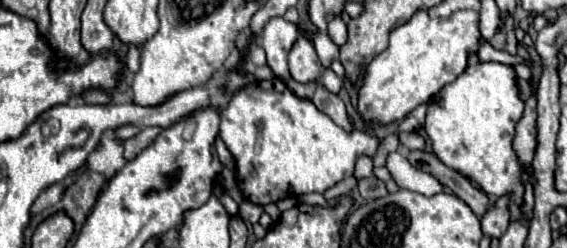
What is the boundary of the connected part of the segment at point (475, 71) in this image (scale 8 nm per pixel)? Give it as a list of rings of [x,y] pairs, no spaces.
[[[470,56],[466,72],[434,96],[424,130],[436,156],[446,166],[472,178],[488,194],[510,196],[510,202],[522,208],[524,184],[518,156],[514,156],[512,148],[514,128],[522,112],[524,102],[518,98],[514,68],[498,62],[480,64],[476,56]]]

